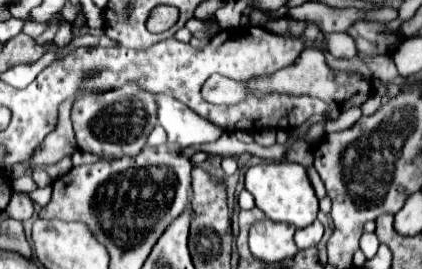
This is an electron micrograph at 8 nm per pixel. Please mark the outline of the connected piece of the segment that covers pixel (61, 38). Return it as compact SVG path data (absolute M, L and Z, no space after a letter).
M61 20L61 22L59 22L59 30L57 30L53 42L55 42L57 46L65 46L65 44L69 44L69 40L71 40L71 24L65 22L65 20Z

